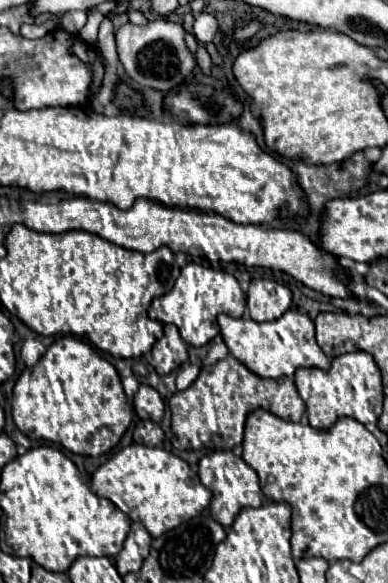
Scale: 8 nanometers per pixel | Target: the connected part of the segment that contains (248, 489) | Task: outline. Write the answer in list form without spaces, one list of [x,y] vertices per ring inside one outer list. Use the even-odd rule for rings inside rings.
[[[220,450],[206,454],[199,462],[198,476],[204,486],[212,490],[212,500],[210,500],[210,514],[214,520],[218,520],[224,528],[230,528],[236,514],[242,508],[258,508],[264,502],[264,494],[258,484],[256,472],[238,456],[234,456],[230,450]]]

